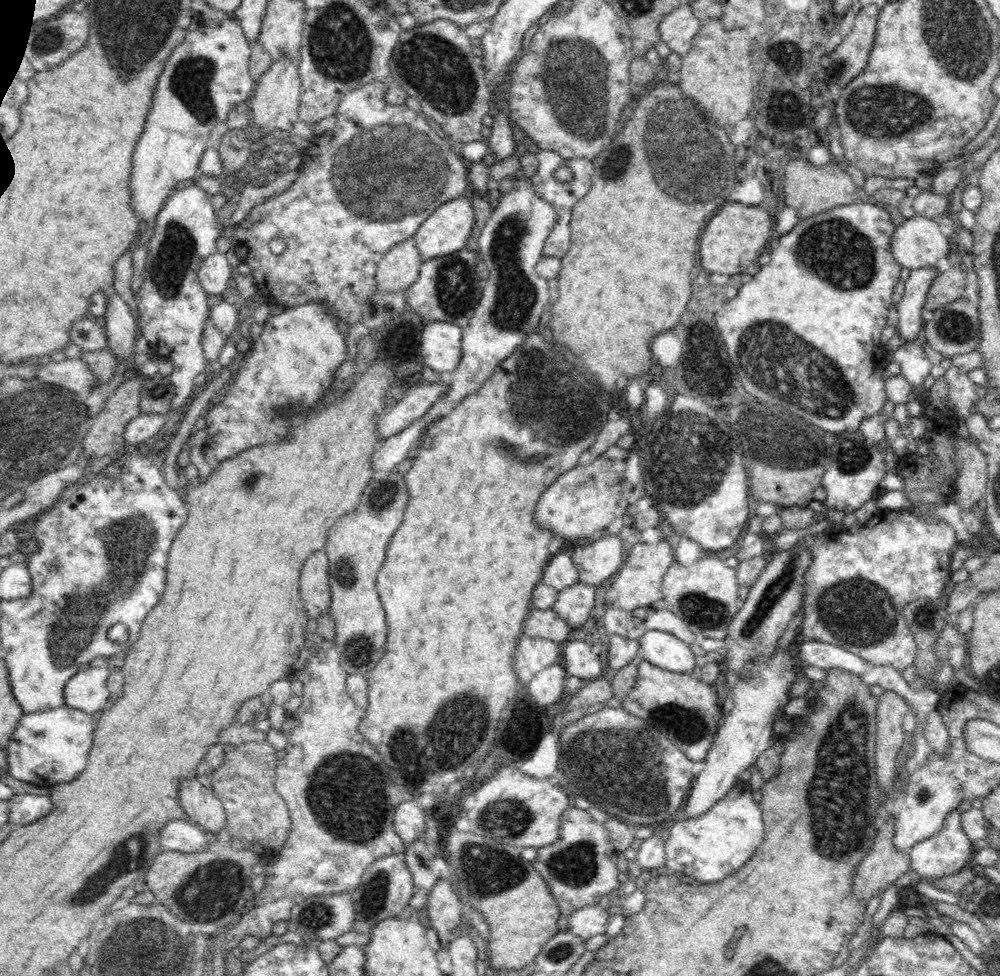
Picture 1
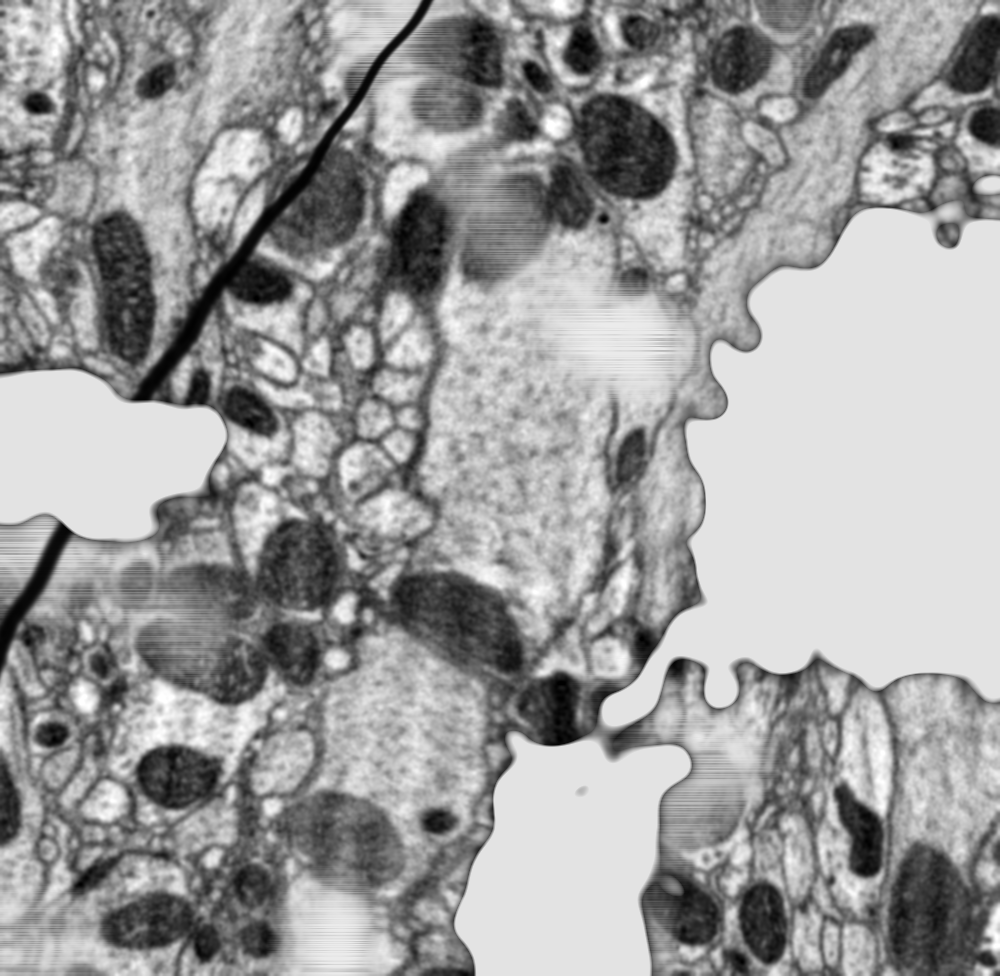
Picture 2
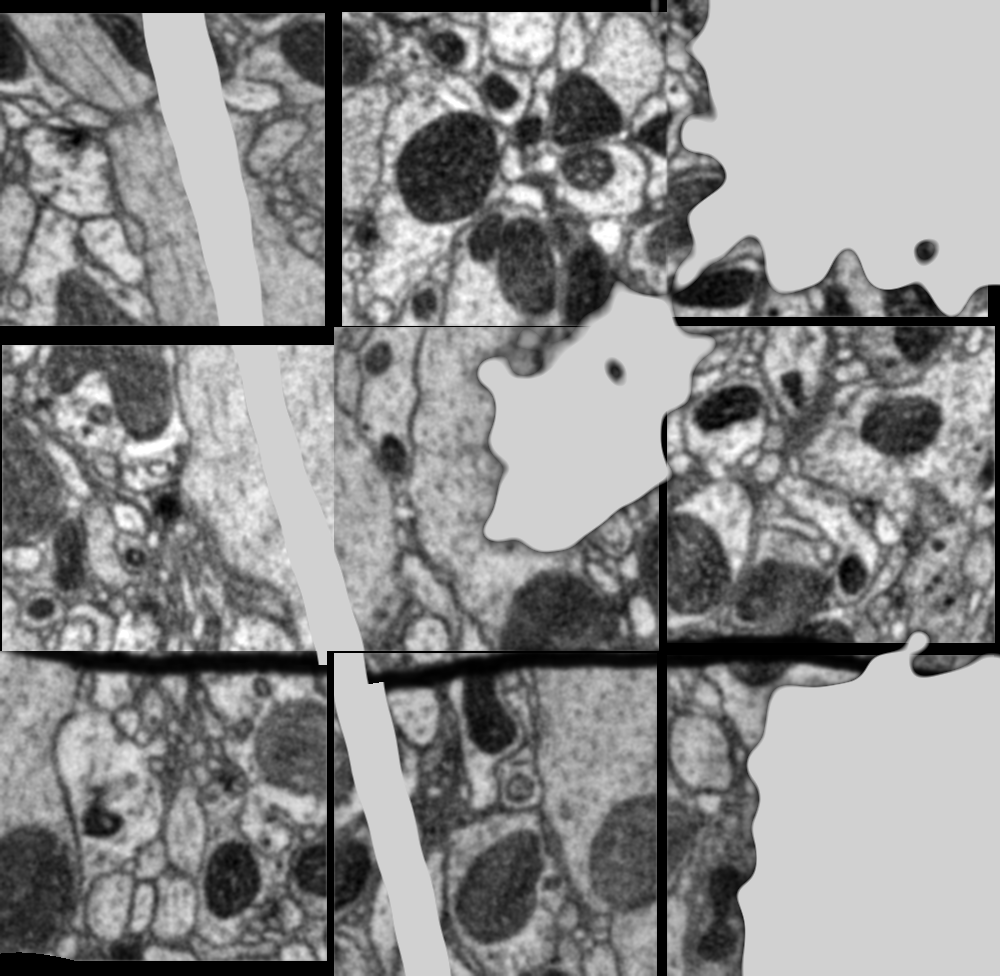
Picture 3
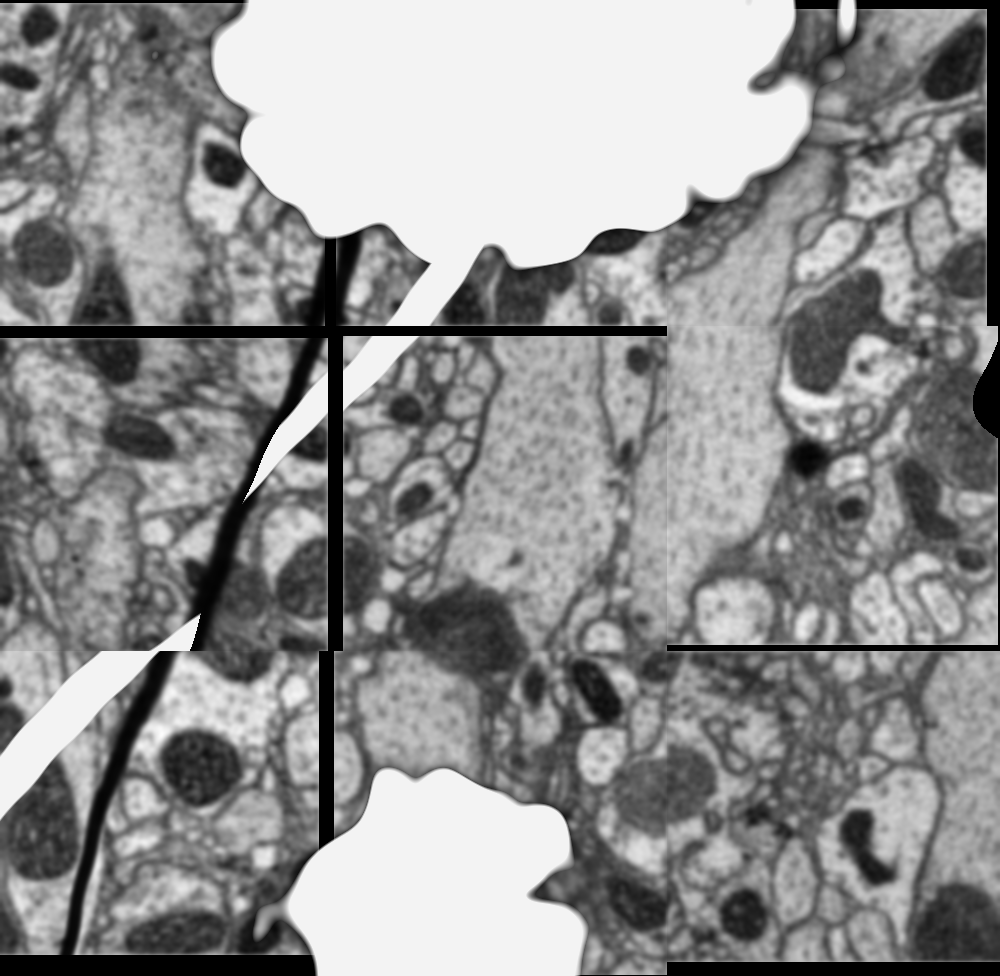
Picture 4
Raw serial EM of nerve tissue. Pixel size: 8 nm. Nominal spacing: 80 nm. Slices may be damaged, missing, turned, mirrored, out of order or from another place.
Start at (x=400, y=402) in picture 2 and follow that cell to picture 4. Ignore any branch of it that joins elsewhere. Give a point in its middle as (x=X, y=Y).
(x=460, y=402)

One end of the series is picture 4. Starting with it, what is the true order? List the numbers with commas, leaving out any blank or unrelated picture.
4, 3, 2, 1

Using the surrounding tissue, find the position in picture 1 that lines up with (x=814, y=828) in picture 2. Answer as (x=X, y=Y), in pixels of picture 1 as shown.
(x=251, y=105)

